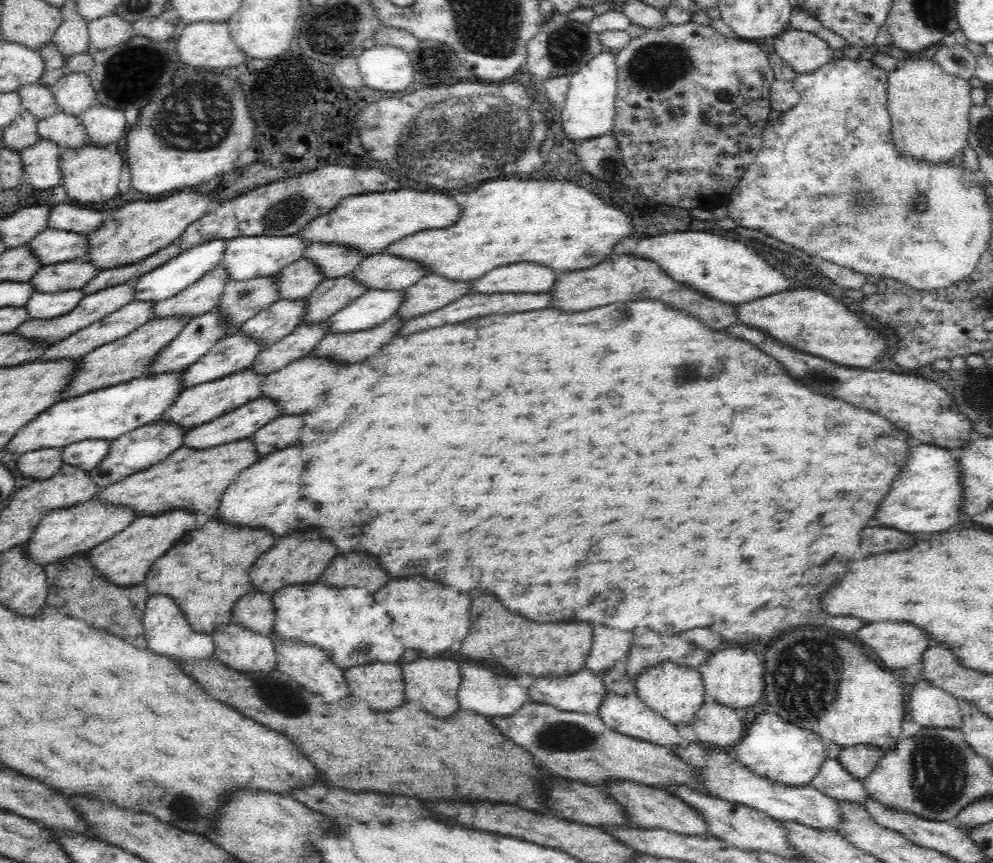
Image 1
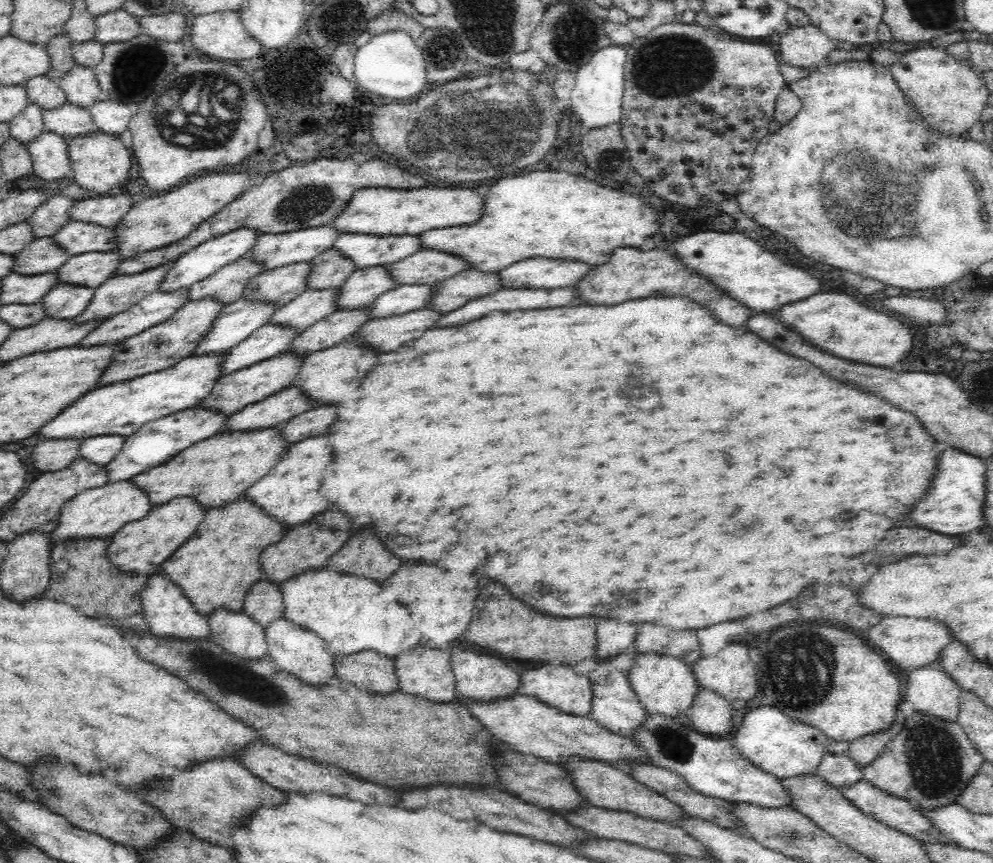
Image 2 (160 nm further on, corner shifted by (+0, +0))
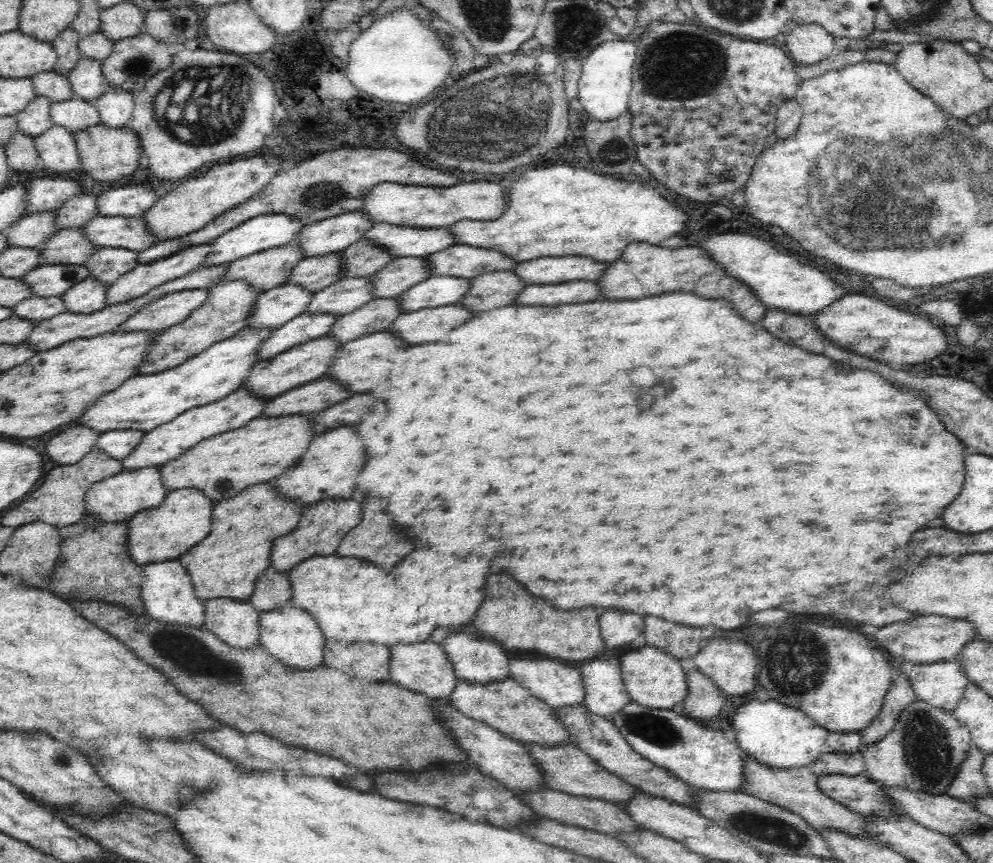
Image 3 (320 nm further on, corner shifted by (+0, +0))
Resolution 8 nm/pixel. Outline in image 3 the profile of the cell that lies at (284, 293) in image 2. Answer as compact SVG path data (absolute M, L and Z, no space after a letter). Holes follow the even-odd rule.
M341 252L306 257L292 270L289 282L298 284L310 292L324 290L327 286L342 280L345 273L345 260Z

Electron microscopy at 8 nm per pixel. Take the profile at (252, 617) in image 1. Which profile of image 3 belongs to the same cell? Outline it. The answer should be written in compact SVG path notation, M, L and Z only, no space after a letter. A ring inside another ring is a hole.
M268 568L256 582L249 601L259 614L285 606L292 598L291 584L288 574Z

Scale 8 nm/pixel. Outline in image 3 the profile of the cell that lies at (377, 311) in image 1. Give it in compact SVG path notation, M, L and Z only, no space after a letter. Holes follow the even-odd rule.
M432 276L403 292L399 299L403 312L416 312L422 309L438 308L460 303L470 290L468 278L455 276Z

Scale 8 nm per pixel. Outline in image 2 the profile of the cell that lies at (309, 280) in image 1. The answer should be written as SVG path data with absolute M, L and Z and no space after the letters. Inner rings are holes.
M332 247L311 260L307 288L312 290L337 288L351 278L356 269L357 266L349 258Z

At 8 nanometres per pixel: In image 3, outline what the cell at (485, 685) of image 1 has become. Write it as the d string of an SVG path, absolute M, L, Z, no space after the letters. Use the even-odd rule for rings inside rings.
M454 630L440 645L462 681L489 684L510 677L506 650L491 639Z

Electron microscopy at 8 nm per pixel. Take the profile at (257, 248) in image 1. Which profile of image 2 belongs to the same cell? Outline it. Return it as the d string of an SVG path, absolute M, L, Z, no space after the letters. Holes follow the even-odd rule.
M332 224L292 232L264 233L246 255L259 262L265 270L272 270L315 259L331 249L341 234Z

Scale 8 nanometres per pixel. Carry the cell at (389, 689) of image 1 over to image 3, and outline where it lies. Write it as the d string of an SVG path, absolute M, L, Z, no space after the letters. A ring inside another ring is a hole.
M324 640L323 664L344 671L352 678L388 680L390 649L366 641Z

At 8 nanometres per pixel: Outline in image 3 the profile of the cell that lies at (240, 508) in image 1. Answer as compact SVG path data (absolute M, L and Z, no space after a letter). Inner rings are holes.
M336 428L328 434L318 436L308 452L302 456L302 460L286 470L280 478L276 478L272 484L284 494L288 494L294 501L308 506L324 496L328 498L350 498L354 494L354 482L360 474L362 466L366 462L366 450L362 438L352 428Z

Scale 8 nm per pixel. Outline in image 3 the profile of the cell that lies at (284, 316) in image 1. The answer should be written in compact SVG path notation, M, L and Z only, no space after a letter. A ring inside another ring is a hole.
M371 276L344 277L324 290L314 293L307 312L346 315L361 309L375 298Z

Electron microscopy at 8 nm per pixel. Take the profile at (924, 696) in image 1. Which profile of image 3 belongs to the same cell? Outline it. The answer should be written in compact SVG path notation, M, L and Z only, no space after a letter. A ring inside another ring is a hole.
M960 660L914 665L907 676L916 698L951 711L970 683Z

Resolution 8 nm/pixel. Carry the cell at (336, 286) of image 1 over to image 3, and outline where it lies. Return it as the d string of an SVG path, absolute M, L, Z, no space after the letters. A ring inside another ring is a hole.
M429 255L400 257L371 276L373 295L376 299L399 297L411 286L432 276L434 274L429 266Z

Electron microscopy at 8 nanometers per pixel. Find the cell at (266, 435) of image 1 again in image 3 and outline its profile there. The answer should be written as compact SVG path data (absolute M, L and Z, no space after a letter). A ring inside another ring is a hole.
M354 394L352 398L320 412L314 416L314 432L326 432L330 428L338 426L348 426L356 424L364 412L368 412L372 406L372 396L370 394Z

